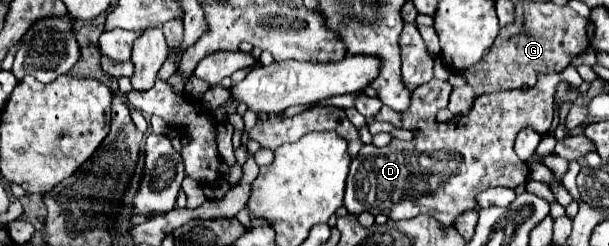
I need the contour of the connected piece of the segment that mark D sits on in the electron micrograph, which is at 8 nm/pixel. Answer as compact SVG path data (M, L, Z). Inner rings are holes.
M567 67L561 73L541 73L537 75L537 83L535 87L531 87L529 91L519 91L519 89L511 89L511 91L495 91L495 93L485 93L481 97L475 99L471 111L467 115L456 116L447 123L437 123L435 121L435 113L443 107L447 107L449 101L449 93L451 93L451 85L447 81L439 81L433 79L425 85L419 85L413 91L413 101L411 107L405 113L393 113L393 109L383 107L381 113L377 113L379 121L389 121L393 125L403 125L403 129L421 129L421 133L417 137L413 137L411 143L391 143L387 147L363 147L361 153L351 161L351 171L347 177L347 187L345 187L345 207L349 213L361 213L361 211L371 211L375 213L383 213L389 219L413 219L419 213L421 215L429 215L433 219L437 219L443 227L451 227L453 221L465 213L475 209L475 195L481 193L481 189L487 187L511 187L515 189L517 185L521 185L523 181L527 181L529 177L529 167L527 163L523 163L517 155L515 155L515 137L521 129L525 127L535 127L537 131L547 131L551 127L553 121L553 97L557 91L557 85L561 81L569 81L575 87L579 87L583 83L581 75L577 73L577 69ZM417 153L419 157L419 165L423 171L423 177L429 181L429 185L417 185Z

